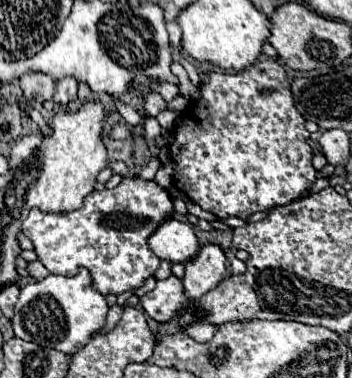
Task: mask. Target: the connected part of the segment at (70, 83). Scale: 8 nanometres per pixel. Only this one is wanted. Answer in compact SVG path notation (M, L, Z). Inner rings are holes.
M71 76L61 78L57 82L57 90L55 90L55 96L53 96L55 104L65 108L65 106L73 104L75 98L77 98L77 82L75 82L75 78L71 78Z

